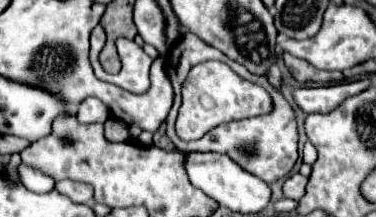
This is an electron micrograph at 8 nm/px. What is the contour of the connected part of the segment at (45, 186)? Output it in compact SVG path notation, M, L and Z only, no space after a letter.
M24 162L18 166L18 176L20 176L20 182L22 182L28 190L38 192L38 194L50 192L50 190L54 188L54 184L56 184L56 180L54 180L52 176L48 176L48 174L40 172L38 168L28 166L28 164L24 164Z

